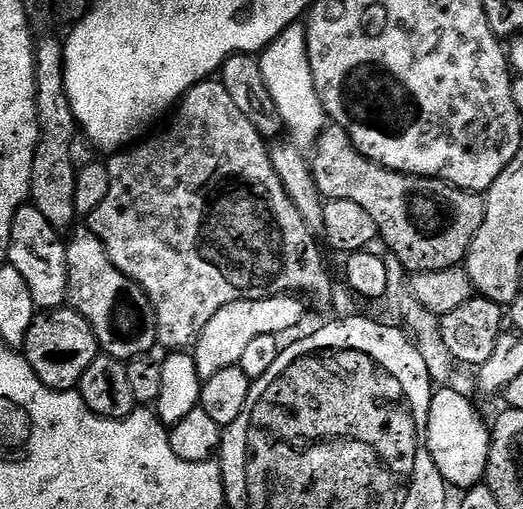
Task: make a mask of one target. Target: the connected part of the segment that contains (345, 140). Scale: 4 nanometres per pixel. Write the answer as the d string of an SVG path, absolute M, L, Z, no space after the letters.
M335 124L329 125L324 133L320 136L320 141L317 143L314 158L314 173L316 177L317 188L321 195L327 196L329 199L342 198L344 200L354 200L355 203L361 203L364 207L376 217L376 223L379 224L382 231L382 242L389 246L390 249L396 250L401 260L408 266L413 266L413 271L423 272L426 270L445 270L451 266L461 265L468 257L468 249L474 240L474 236L478 236L478 228L482 228L484 223L484 203L486 201L483 193L475 190L464 190L461 186L457 186L451 180L445 180L439 176L425 176L423 174L407 174L403 170L392 170L389 166L382 165L381 162L375 162L372 158L364 153L363 149L354 141L351 133L347 134L340 126Z

